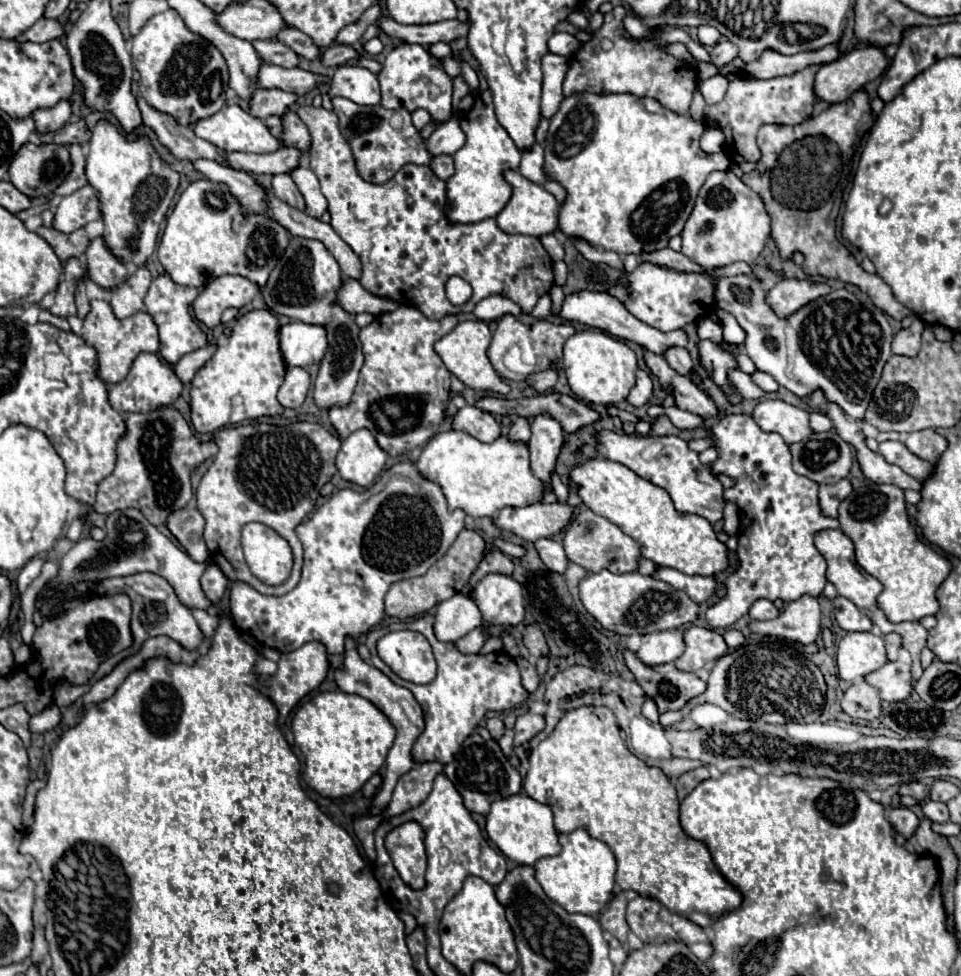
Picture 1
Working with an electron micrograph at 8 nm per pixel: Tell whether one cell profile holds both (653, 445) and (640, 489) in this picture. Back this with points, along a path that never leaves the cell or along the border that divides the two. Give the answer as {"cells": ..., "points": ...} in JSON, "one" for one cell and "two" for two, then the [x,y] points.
{"cells":"two","points":[[598,456],[619,462],[633,470],[644,480],[648,480],[648,482],[652,482],[652,484],[666,490],[678,512],[703,516],[712,525]]}

